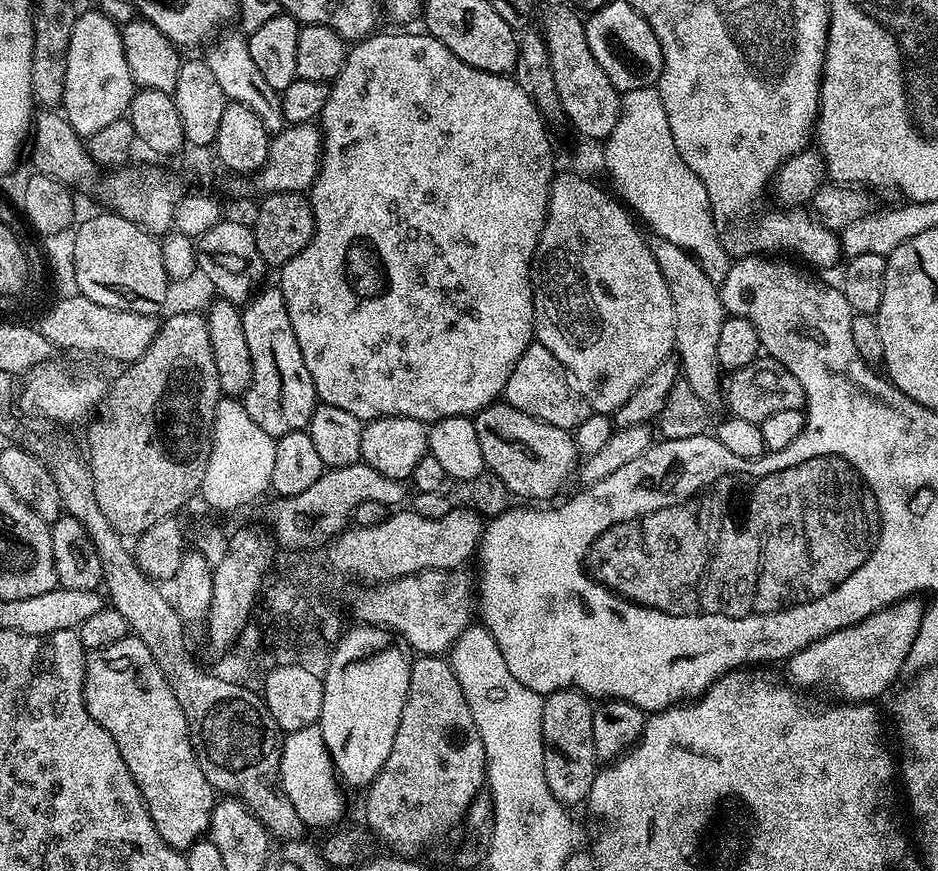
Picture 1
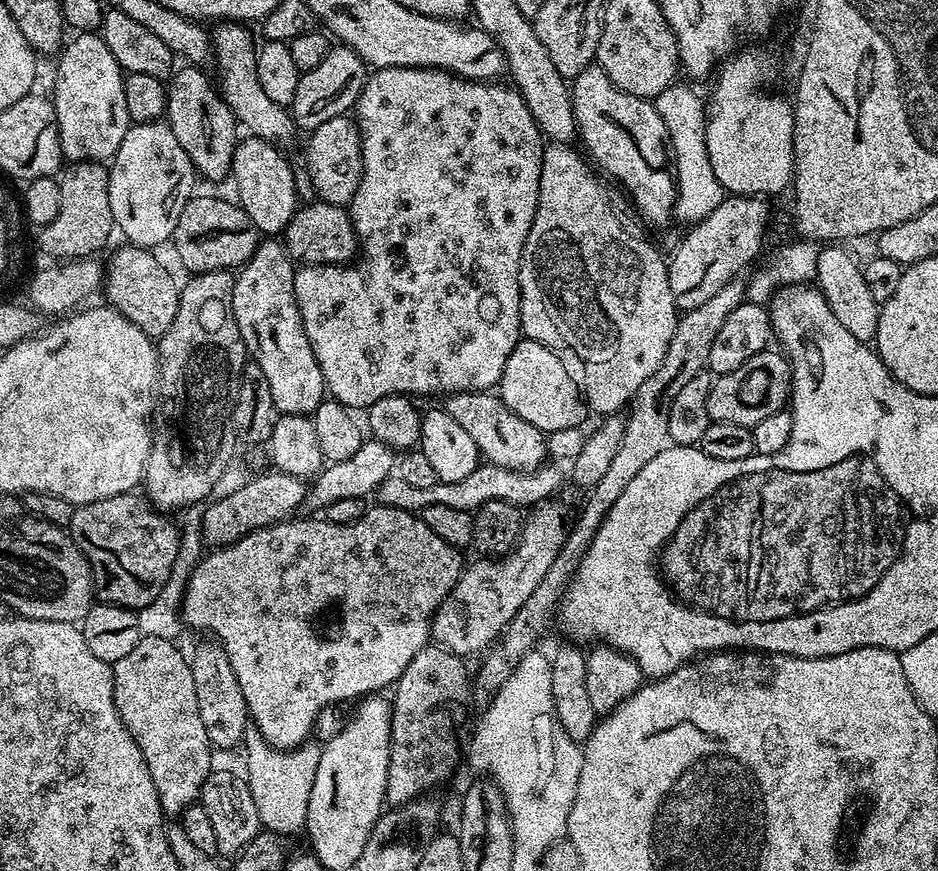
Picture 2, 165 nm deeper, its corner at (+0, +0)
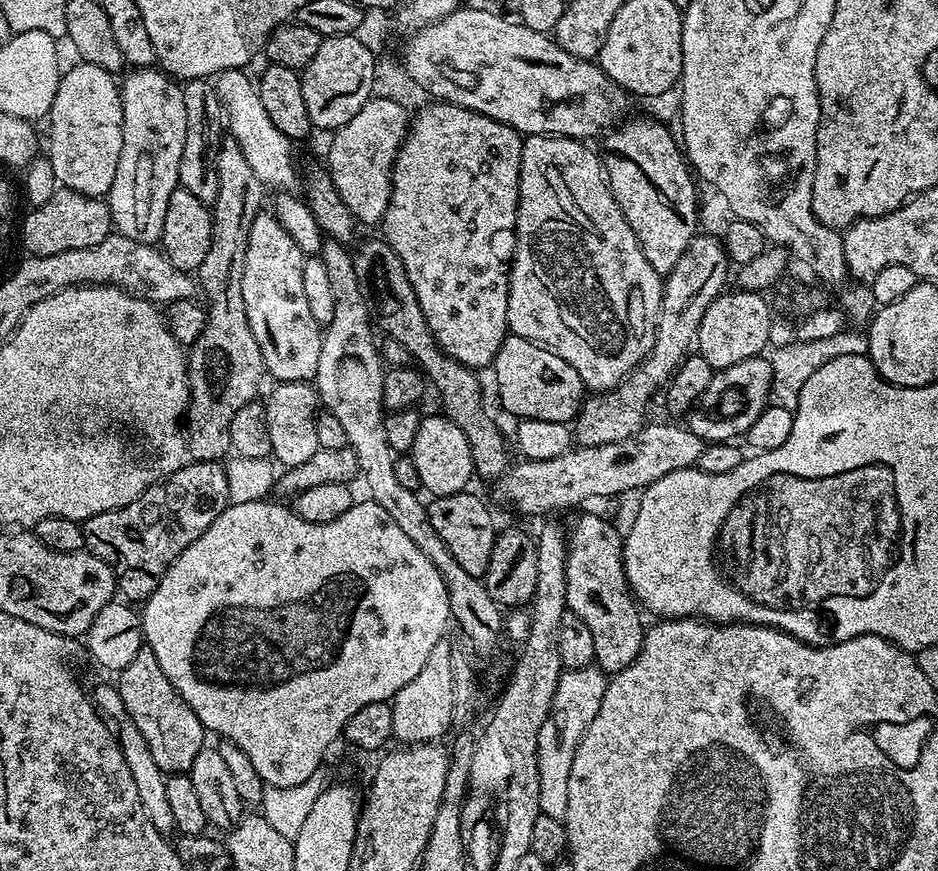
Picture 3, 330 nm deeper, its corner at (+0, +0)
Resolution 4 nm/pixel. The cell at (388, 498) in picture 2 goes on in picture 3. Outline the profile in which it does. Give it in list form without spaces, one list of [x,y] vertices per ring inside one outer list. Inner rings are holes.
[[[674,422],[668,423],[672,424],[646,424],[635,436],[620,443],[606,443],[598,447],[576,446],[546,461],[521,459],[521,464],[513,463],[510,470],[495,481],[494,488],[502,503],[509,504],[514,511],[524,516],[544,516],[547,512],[572,508],[592,498],[606,498],[636,488],[642,490],[674,470],[693,467],[704,449],[706,442],[693,431],[686,426],[678,427]]]

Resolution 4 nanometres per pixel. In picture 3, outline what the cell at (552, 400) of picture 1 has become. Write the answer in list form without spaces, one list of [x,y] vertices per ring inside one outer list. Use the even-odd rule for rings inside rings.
[[[509,334],[498,350],[495,368],[496,392],[500,395],[500,404],[515,418],[568,424],[580,415],[580,406],[586,399],[582,378],[574,366],[558,358],[558,354],[549,348]]]

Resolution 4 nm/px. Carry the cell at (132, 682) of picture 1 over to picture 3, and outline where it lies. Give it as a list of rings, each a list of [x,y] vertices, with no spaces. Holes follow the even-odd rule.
[[[143,647],[138,650],[138,654],[134,654],[130,666],[126,666],[118,674],[118,687],[120,697],[122,698],[122,706],[126,706],[128,718],[134,722],[134,726],[138,726],[138,730],[142,730],[142,738],[146,738],[146,746],[150,748],[150,755],[154,757],[154,762],[158,762],[165,774],[188,774],[191,773],[194,766],[194,758],[198,758],[198,754],[206,746],[206,729],[204,723],[198,718],[198,714],[194,714],[194,710],[190,710],[188,703],[182,698],[182,694],[178,694],[178,690],[174,690],[174,686],[170,682],[170,678],[166,678],[166,670],[162,670],[162,666],[158,666],[158,658],[154,658],[154,650]]]

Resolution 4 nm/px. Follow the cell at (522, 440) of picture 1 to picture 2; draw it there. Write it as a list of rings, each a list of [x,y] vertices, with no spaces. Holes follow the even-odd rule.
[[[455,392],[445,397],[445,412],[451,415],[462,430],[466,430],[474,444],[478,446],[483,459],[487,463],[502,466],[503,469],[532,472],[541,467],[547,459],[547,437],[520,419],[512,410],[505,406],[503,400],[495,393],[483,392]]]

